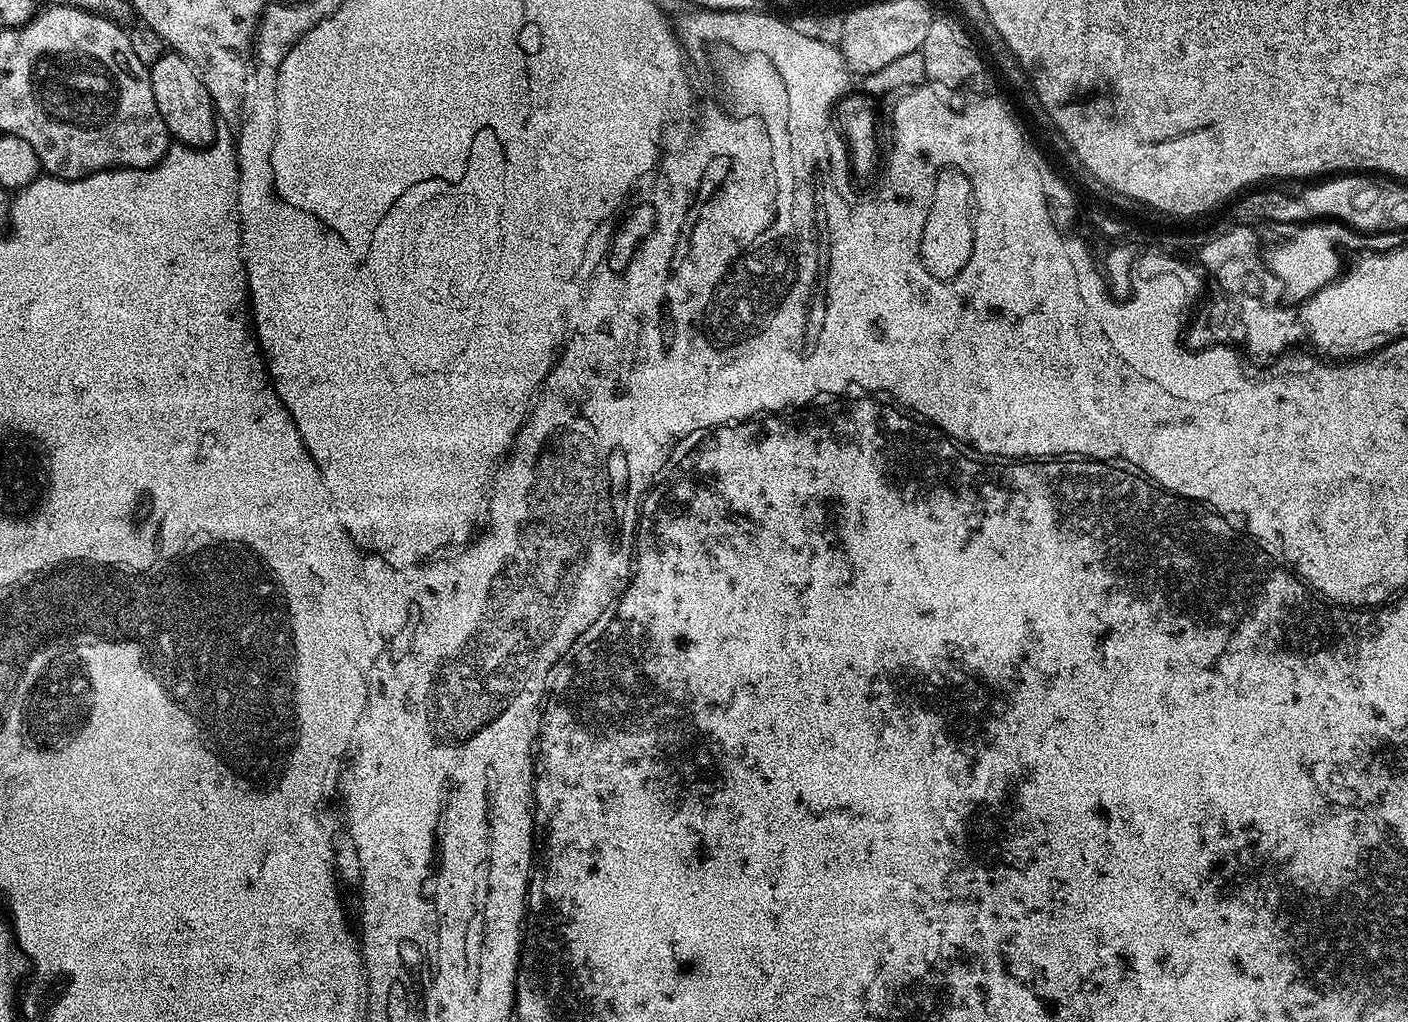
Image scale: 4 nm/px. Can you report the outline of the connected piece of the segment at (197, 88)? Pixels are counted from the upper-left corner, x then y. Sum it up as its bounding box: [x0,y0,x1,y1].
[150,50,216,147]

